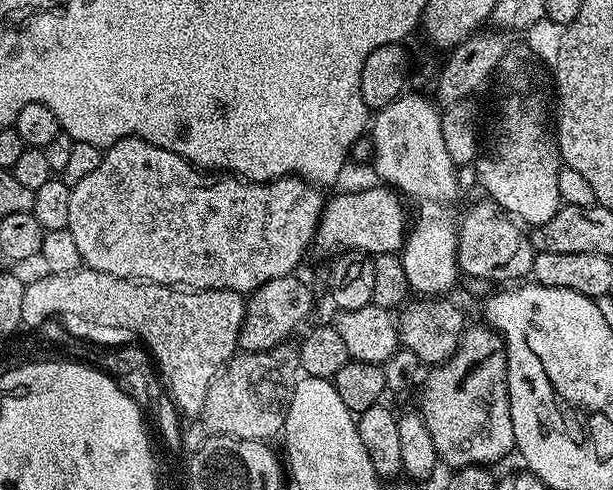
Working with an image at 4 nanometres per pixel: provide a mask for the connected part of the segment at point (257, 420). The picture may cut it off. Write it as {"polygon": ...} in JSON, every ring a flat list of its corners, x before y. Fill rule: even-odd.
{"polygon":[[293,345,273,346,271,350,263,350,260,354,239,352,226,363,226,369,214,379,208,388,208,396,204,396,204,408,200,421,211,435,223,434,240,440,271,440,283,433,286,425,288,404,292,400,292,392,300,377,298,352]]}

